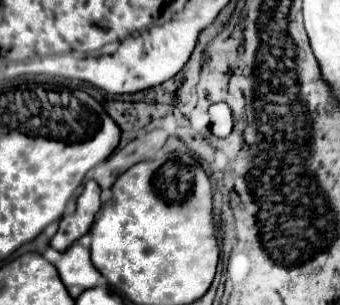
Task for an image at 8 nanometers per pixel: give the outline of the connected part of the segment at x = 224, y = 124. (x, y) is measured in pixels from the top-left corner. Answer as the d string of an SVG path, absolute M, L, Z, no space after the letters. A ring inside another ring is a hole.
M223 102L213 104L209 108L209 116L211 116L211 132L219 138L225 138L231 134L233 128L233 118L231 118L231 108Z

